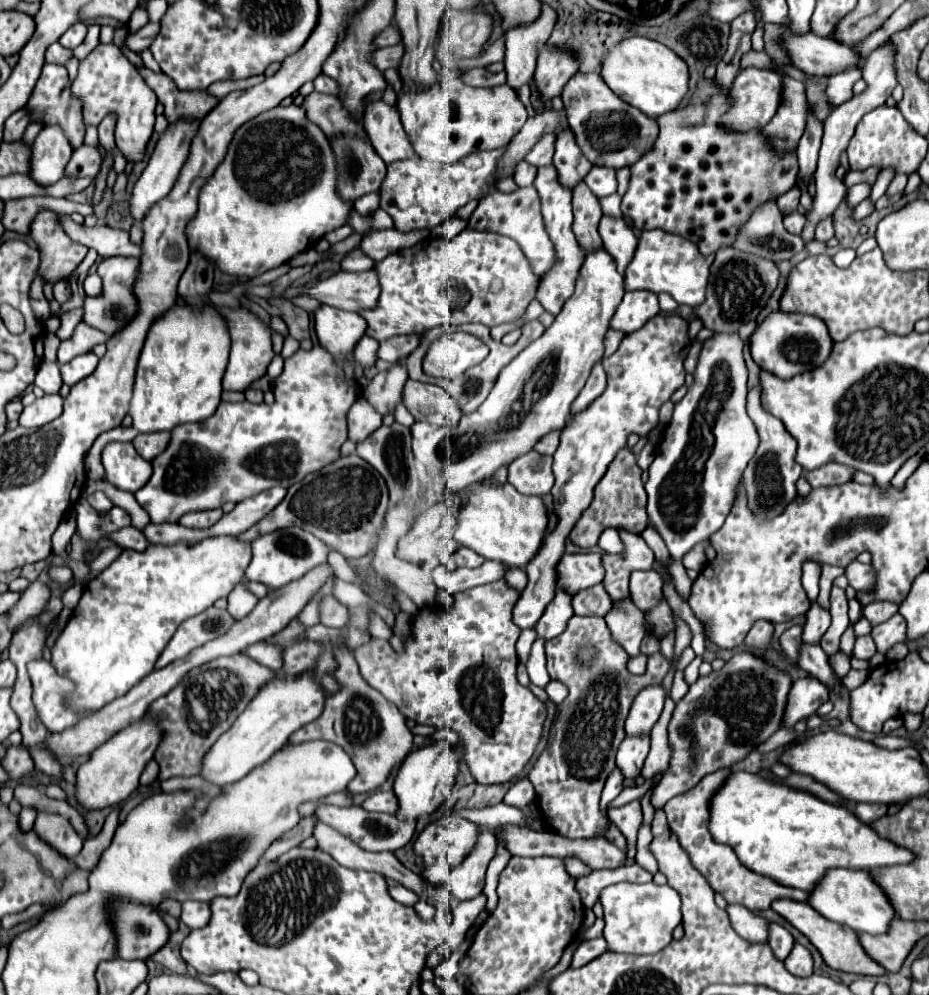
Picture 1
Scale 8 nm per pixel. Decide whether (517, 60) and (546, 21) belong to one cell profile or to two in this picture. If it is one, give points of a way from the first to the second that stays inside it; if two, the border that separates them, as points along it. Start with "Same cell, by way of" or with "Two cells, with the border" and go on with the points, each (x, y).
Same cell, by way of (526, 40)

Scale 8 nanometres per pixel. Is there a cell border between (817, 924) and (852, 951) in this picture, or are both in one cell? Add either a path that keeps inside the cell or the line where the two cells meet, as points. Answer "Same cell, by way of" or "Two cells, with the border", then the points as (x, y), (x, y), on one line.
Same cell, by way of (832, 939)

